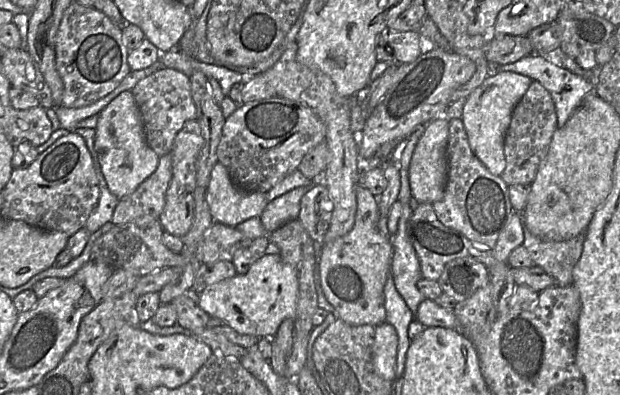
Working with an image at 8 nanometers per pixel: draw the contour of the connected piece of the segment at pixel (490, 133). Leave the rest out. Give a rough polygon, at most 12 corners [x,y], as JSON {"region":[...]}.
{"region":[[492,71],[464,103],[471,150],[491,174],[506,167],[512,112],[533,80]]}

